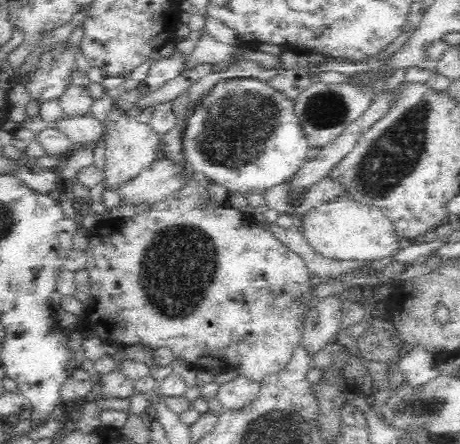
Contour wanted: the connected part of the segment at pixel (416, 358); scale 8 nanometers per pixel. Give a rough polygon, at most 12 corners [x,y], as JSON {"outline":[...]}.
{"outline":[[421,348],[399,361],[402,384],[421,389],[440,375],[436,358]]}

